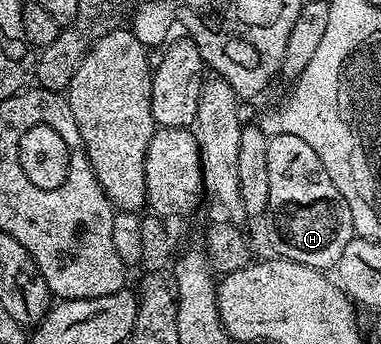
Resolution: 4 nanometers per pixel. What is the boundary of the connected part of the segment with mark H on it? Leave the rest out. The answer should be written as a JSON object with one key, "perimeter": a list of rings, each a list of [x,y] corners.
{"perimeter":[[[275,132],[268,143],[268,218],[274,224],[270,245],[279,257],[323,271],[337,266],[344,247],[354,238],[352,211],[324,171],[320,155],[291,133]]]}

